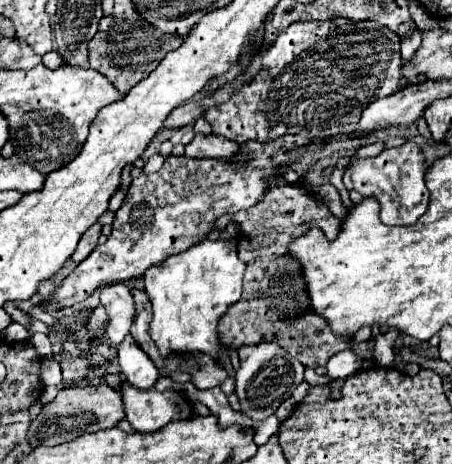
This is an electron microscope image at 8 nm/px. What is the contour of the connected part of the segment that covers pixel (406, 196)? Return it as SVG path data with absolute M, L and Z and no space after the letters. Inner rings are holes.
M405 142L399 148L383 150L375 158L355 158L351 168L351 180L353 188L359 194L375 196L381 202L381 220L389 226L395 224L415 224L419 216L427 210L429 202L429 190L425 186L425 158L421 154L421 148L413 142Z

